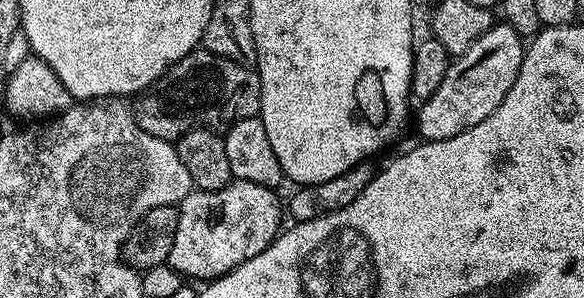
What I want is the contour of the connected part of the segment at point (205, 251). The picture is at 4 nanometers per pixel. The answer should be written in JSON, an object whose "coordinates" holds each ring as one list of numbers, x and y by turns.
{"coordinates":[[233,179,230,184,213,192,192,191,178,205,178,234,174,234,174,246,170,246,167,264,182,278,188,279,189,276,199,282,211,282,233,272,242,262,262,254,262,250,273,244,282,231,282,200,276,195,273,189,266,186,238,179]]}

